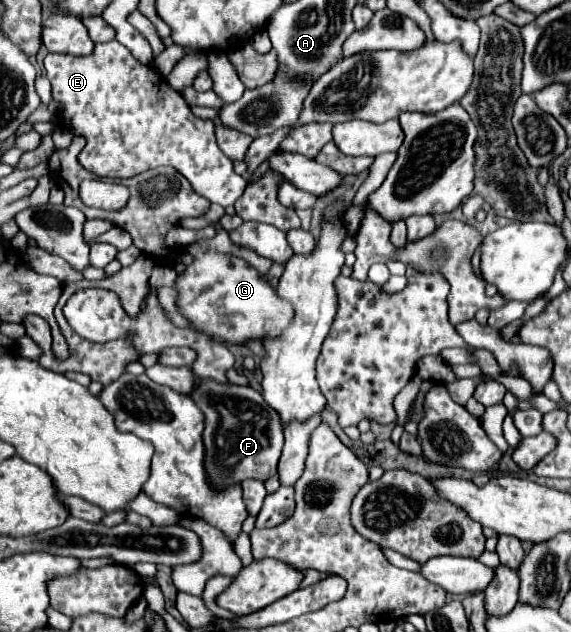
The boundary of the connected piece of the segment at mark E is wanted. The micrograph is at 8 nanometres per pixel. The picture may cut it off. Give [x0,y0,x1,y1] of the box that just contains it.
[44,40,248,208]

